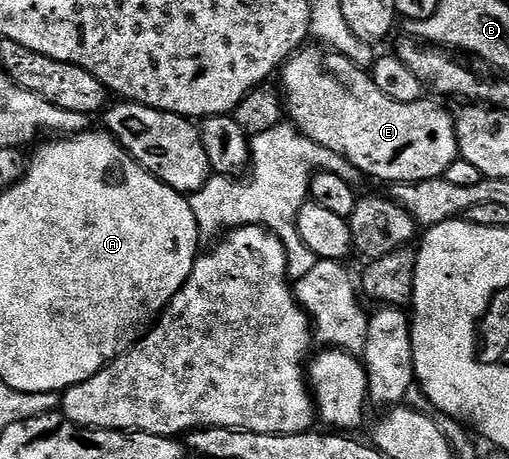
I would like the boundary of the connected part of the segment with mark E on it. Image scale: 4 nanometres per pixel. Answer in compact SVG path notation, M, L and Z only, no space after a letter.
M309 44L297 51L279 71L280 89L283 91L283 97L287 107L288 117L291 119L292 125L296 126L301 133L306 134L311 140L315 140L315 144L319 144L323 148L327 148L331 152L335 152L339 156L346 158L355 169L361 171L366 179L378 178L381 182L389 182L388 184L396 184L399 182L422 182L423 180L431 180L432 178L442 177L447 168L451 168L453 162L458 161L457 152L457 129L453 123L454 115L448 114L441 106L436 106L433 102L422 100L412 102L411 104L399 104L399 100L391 100L391 96L383 96L383 92L379 92L379 88L375 88L375 80L372 73L368 69L356 66L351 60L347 60L347 56L335 54L332 50L320 45Z

